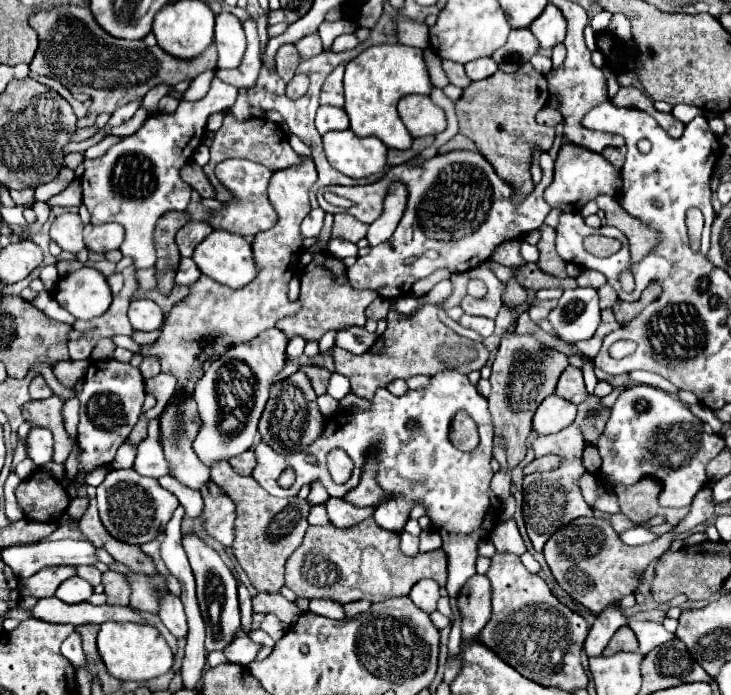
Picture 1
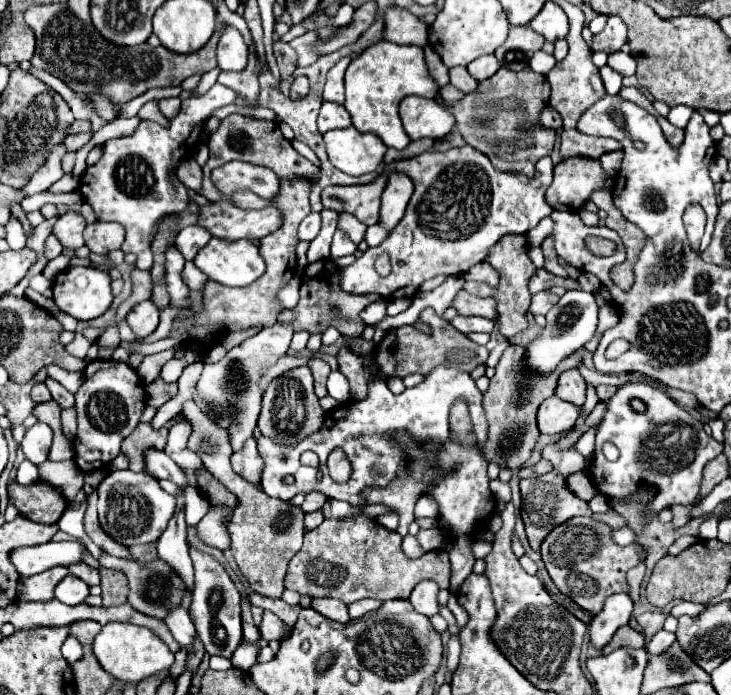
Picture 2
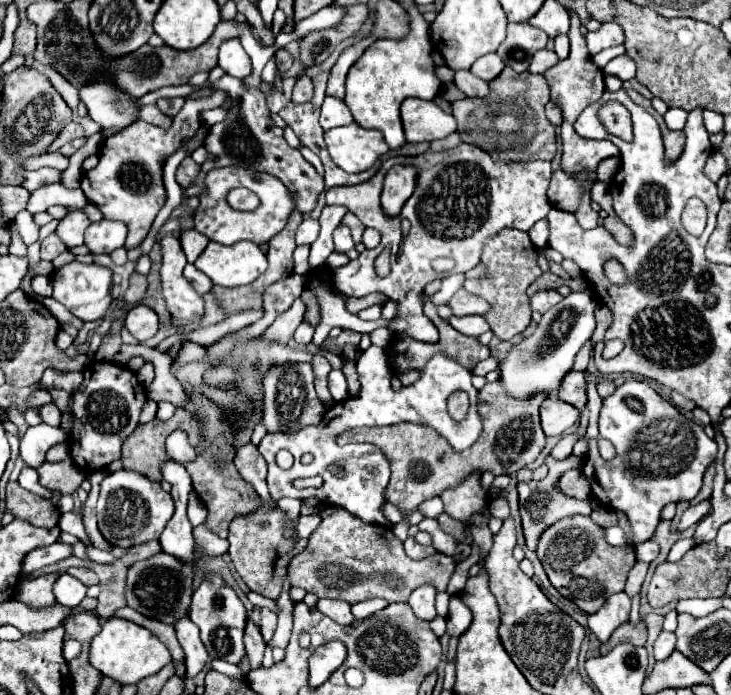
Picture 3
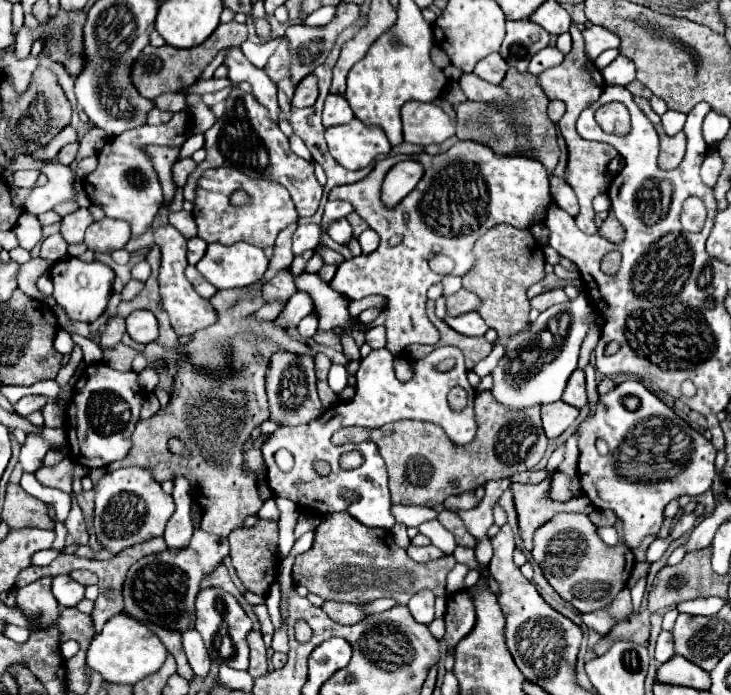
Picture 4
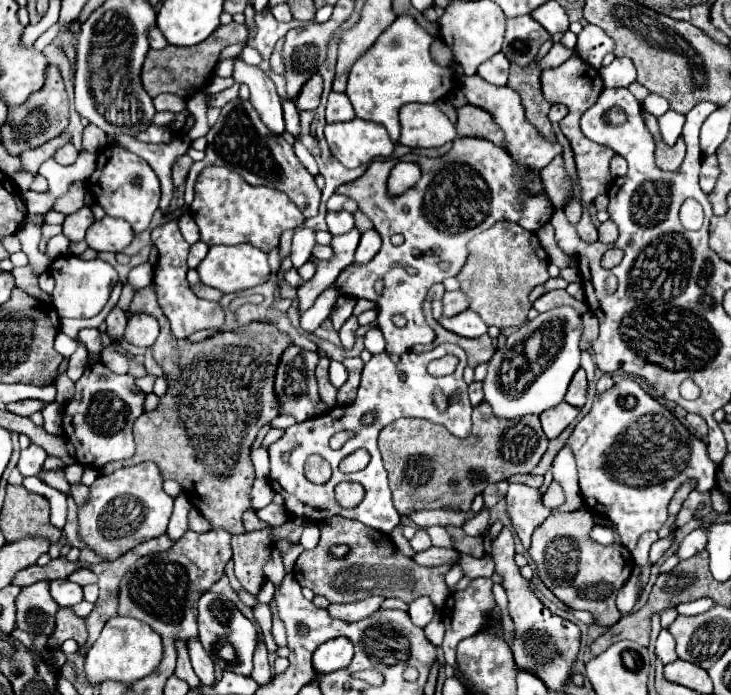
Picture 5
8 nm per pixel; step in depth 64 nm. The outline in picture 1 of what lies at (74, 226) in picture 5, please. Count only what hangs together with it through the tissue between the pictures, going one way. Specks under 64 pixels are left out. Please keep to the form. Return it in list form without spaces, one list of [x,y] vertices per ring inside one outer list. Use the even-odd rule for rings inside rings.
[[[62,214],[52,222],[50,238],[56,240],[62,250],[78,254],[84,248],[82,228],[84,228],[84,224],[78,214]]]

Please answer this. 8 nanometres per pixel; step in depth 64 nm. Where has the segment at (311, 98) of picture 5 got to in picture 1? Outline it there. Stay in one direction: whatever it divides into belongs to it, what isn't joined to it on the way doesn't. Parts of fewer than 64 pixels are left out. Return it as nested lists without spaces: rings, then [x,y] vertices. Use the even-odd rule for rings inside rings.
[[[296,74],[296,76],[290,80],[290,84],[286,86],[286,96],[294,100],[294,98],[304,96],[306,90],[308,90],[308,76],[304,76],[304,74]]]

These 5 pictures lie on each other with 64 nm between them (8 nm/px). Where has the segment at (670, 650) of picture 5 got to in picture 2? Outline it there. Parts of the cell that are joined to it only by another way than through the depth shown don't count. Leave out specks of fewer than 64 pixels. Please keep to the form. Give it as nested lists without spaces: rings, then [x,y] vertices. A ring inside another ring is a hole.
[[[660,630],[660,632],[650,640],[650,644],[646,646],[646,650],[648,650],[650,656],[664,654],[664,652],[674,644],[674,640],[676,640],[674,634],[670,634],[670,632],[666,632],[666,630]]]

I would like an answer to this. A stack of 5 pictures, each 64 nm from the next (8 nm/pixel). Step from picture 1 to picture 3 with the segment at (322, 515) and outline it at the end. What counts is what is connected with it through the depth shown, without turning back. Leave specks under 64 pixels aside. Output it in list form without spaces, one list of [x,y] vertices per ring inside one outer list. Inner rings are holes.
[[[310,514],[310,516],[300,516],[298,518],[298,526],[296,526],[296,534],[298,534],[298,538],[306,538],[306,536],[310,536],[314,530],[316,530],[316,526],[320,524],[320,514]]]

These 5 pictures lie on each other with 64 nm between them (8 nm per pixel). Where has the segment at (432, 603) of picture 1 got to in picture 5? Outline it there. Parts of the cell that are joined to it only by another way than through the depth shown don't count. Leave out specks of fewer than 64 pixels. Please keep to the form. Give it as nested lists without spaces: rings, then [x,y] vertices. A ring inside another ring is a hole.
[[[422,596],[422,598],[416,598],[416,600],[410,604],[408,614],[410,614],[410,618],[412,618],[412,622],[414,622],[416,626],[424,628],[424,626],[432,620],[432,616],[434,616],[434,606],[432,606],[432,602],[430,602],[426,596]]]

